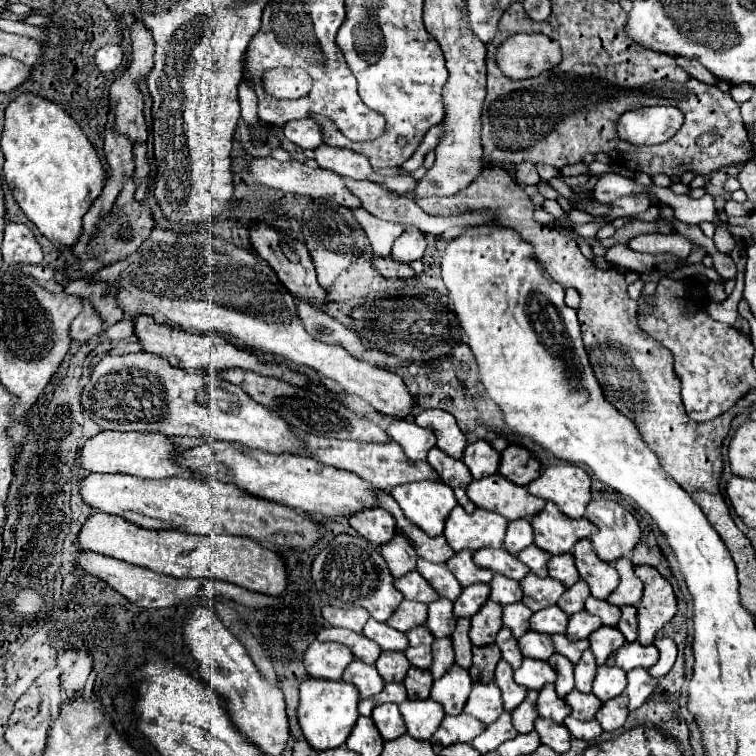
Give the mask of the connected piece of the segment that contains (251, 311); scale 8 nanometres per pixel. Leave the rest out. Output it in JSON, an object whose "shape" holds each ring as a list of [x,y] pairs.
{"shape":[[[155,225],[151,235],[145,239],[145,243],[135,251],[133,255],[125,257],[123,261],[117,261],[97,275],[93,279],[105,279],[107,283],[117,283],[117,301],[125,309],[124,317],[132,318],[135,315],[151,315],[163,317],[167,325],[183,331],[193,331],[193,333],[219,333],[219,335],[233,335],[245,345],[269,353],[273,357],[297,363],[297,365],[307,365],[315,369],[319,375],[325,375],[327,379],[333,379],[339,383],[347,393],[353,393],[361,399],[365,399],[375,411],[387,415],[387,417],[399,417],[399,419],[409,419],[419,413],[415,409],[415,401],[403,383],[403,379],[391,371],[385,371],[381,367],[357,361],[351,357],[343,347],[333,347],[325,345],[317,339],[313,339],[299,323],[297,319],[297,305],[293,301],[293,295],[283,287],[283,283],[277,279],[273,267],[263,261],[259,255],[253,251],[241,249],[219,235],[211,231],[193,231],[193,233],[183,233],[183,231],[169,231],[161,225]]]}

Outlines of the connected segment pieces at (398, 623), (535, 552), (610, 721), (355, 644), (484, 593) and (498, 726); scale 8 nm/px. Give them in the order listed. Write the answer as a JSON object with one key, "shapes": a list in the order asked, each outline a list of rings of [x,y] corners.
{"shapes":[[[[405,599],[401,603],[401,607],[389,617],[387,625],[401,631],[401,633],[407,633],[413,627],[425,625],[425,621],[427,621],[427,605],[419,603],[419,601]]],[[[531,545],[531,547],[525,547],[525,551],[521,551],[517,555],[517,559],[521,559],[523,563],[529,565],[531,573],[539,575],[539,577],[547,577],[547,561],[549,561],[549,553],[539,549],[537,545]]],[[[623,693],[623,695],[619,695],[615,699],[609,699],[609,701],[605,701],[601,705],[601,709],[597,711],[595,719],[599,721],[603,731],[615,731],[615,729],[623,727],[625,719],[627,719],[627,713],[629,713],[627,701],[629,699],[625,699],[625,693]]],[[[327,627],[327,629],[321,629],[317,633],[317,639],[319,641],[337,641],[337,643],[343,643],[347,645],[353,655],[369,665],[373,665],[377,661],[377,657],[381,655],[381,647],[367,639],[365,635],[361,633],[355,633],[355,631],[349,631],[349,629],[339,629],[339,627]]],[[[475,583],[463,589],[459,599],[455,601],[455,617],[473,617],[489,599],[491,587],[487,583]]],[[[505,711],[493,725],[487,725],[485,731],[471,741],[471,747],[477,749],[481,755],[485,755],[513,737],[517,737],[517,731],[513,729],[511,715]]]]}

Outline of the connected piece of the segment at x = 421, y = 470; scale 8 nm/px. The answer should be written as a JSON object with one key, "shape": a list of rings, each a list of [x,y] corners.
{"shape":[[[305,435],[307,443],[307,457],[313,457],[315,461],[321,461],[323,465],[331,465],[335,469],[345,469],[361,479],[373,483],[373,487],[389,493],[393,487],[411,483],[411,481],[423,481],[423,479],[439,479],[437,471],[425,461],[425,463],[413,463],[407,459],[407,455],[397,447],[397,443],[357,443],[357,441],[341,441],[341,439],[329,439],[329,437],[311,437]]]}

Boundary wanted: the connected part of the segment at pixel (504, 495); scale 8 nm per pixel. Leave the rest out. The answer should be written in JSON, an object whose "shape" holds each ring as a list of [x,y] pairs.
{"shape":[[[495,473],[479,481],[471,481],[467,487],[469,499],[487,511],[499,515],[525,515],[525,517],[505,517],[505,519],[531,519],[543,511],[545,501],[531,495],[525,487],[517,487],[503,475]]]}

